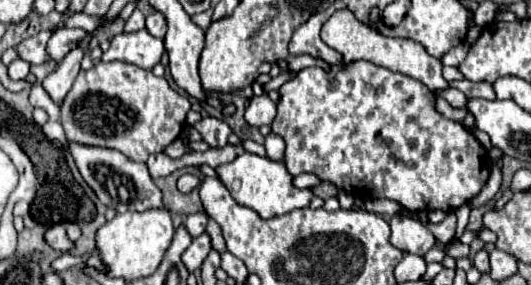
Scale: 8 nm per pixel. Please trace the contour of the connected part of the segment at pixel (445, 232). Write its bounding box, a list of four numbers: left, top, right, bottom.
[425,212,457,244]

